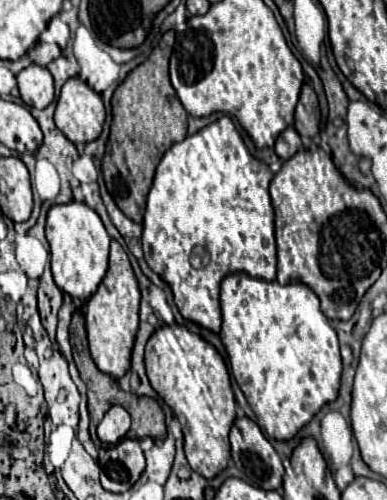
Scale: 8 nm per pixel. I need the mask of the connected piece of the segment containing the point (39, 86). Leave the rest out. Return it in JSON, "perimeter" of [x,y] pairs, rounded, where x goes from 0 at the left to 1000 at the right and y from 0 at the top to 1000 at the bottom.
{"perimeter":[[[72,132],[47,152],[47,176],[57,200],[83,216],[119,216],[140,200],[140,156],[109,132]]]}

